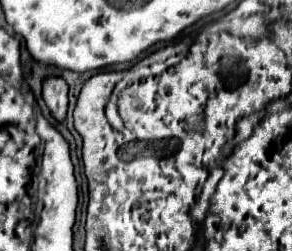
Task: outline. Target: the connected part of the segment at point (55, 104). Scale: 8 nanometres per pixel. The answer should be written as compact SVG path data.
M49 78L43 84L43 100L57 122L65 120L67 114L67 84L63 78Z

